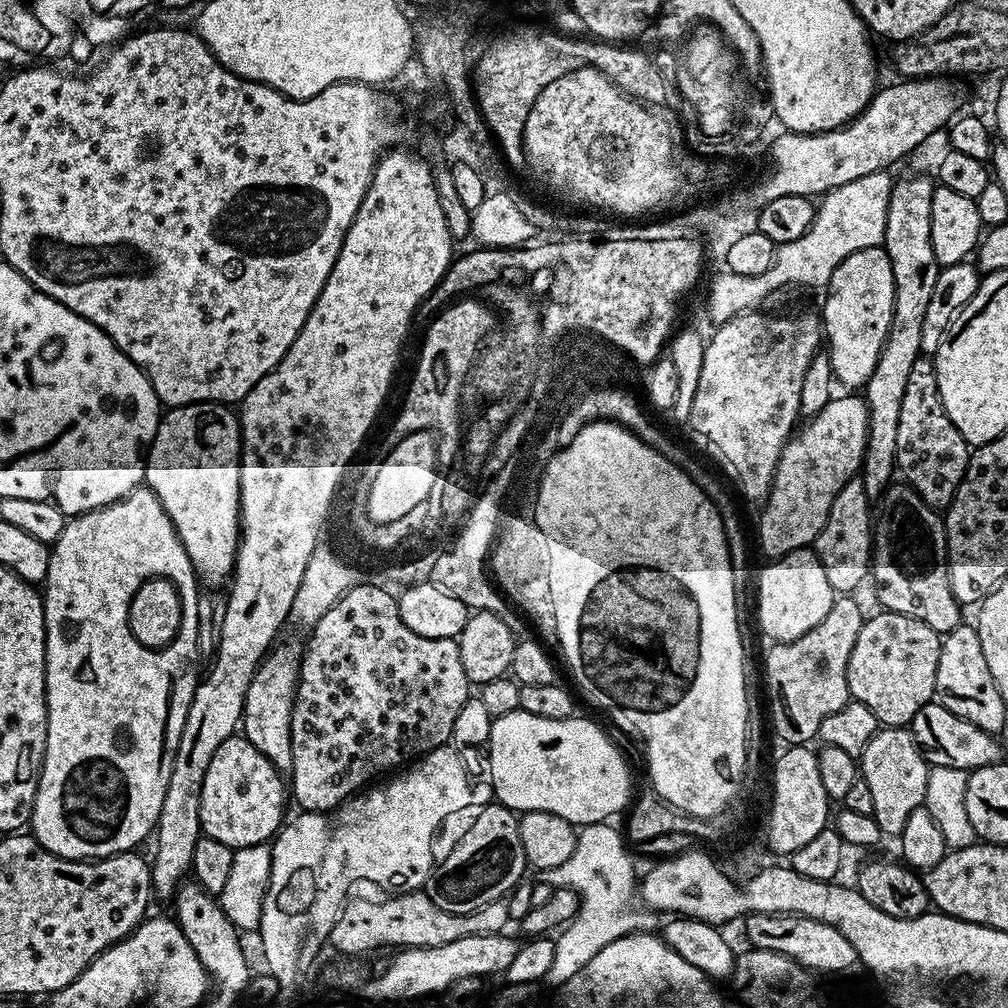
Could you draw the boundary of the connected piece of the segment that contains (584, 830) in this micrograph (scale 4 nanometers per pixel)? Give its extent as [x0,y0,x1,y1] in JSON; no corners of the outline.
[543,822,661,985]

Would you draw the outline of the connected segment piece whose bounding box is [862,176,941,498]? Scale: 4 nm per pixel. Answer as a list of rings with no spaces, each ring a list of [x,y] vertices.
[[[908,176],[905,180],[897,179],[892,185],[889,206],[886,210],[885,236],[882,243],[885,254],[890,258],[890,266],[894,270],[894,310],[890,318],[890,330],[886,334],[886,342],[880,351],[878,366],[874,366],[874,374],[870,374],[862,395],[868,406],[868,441],[864,447],[862,479],[864,489],[869,498],[880,498],[885,488],[893,483],[897,475],[896,447],[898,446],[898,414],[902,414],[902,394],[906,394],[906,382],[910,379],[910,369],[914,362],[921,359],[922,322],[926,318],[926,305],[934,291],[934,282],[938,278],[941,265],[936,263],[934,246],[930,238],[930,210],[934,184],[924,176]]]

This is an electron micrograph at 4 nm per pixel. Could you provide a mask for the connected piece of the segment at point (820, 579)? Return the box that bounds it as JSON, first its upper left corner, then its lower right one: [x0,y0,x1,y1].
[754,547,834,641]

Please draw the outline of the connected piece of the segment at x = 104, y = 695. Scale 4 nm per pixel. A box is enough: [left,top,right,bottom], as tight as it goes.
[31,486,200,860]

